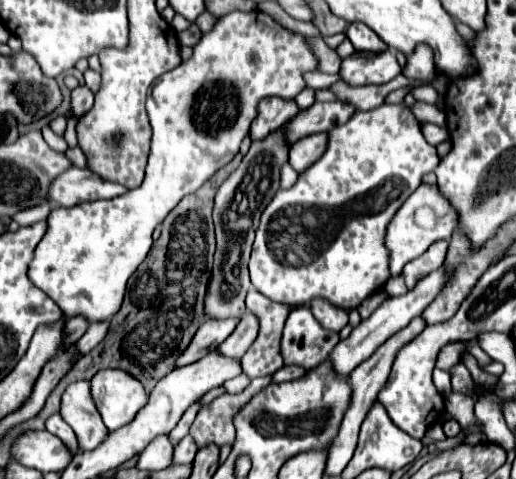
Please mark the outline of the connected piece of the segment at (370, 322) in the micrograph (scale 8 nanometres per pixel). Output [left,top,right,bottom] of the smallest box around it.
[330,266,446,376]

